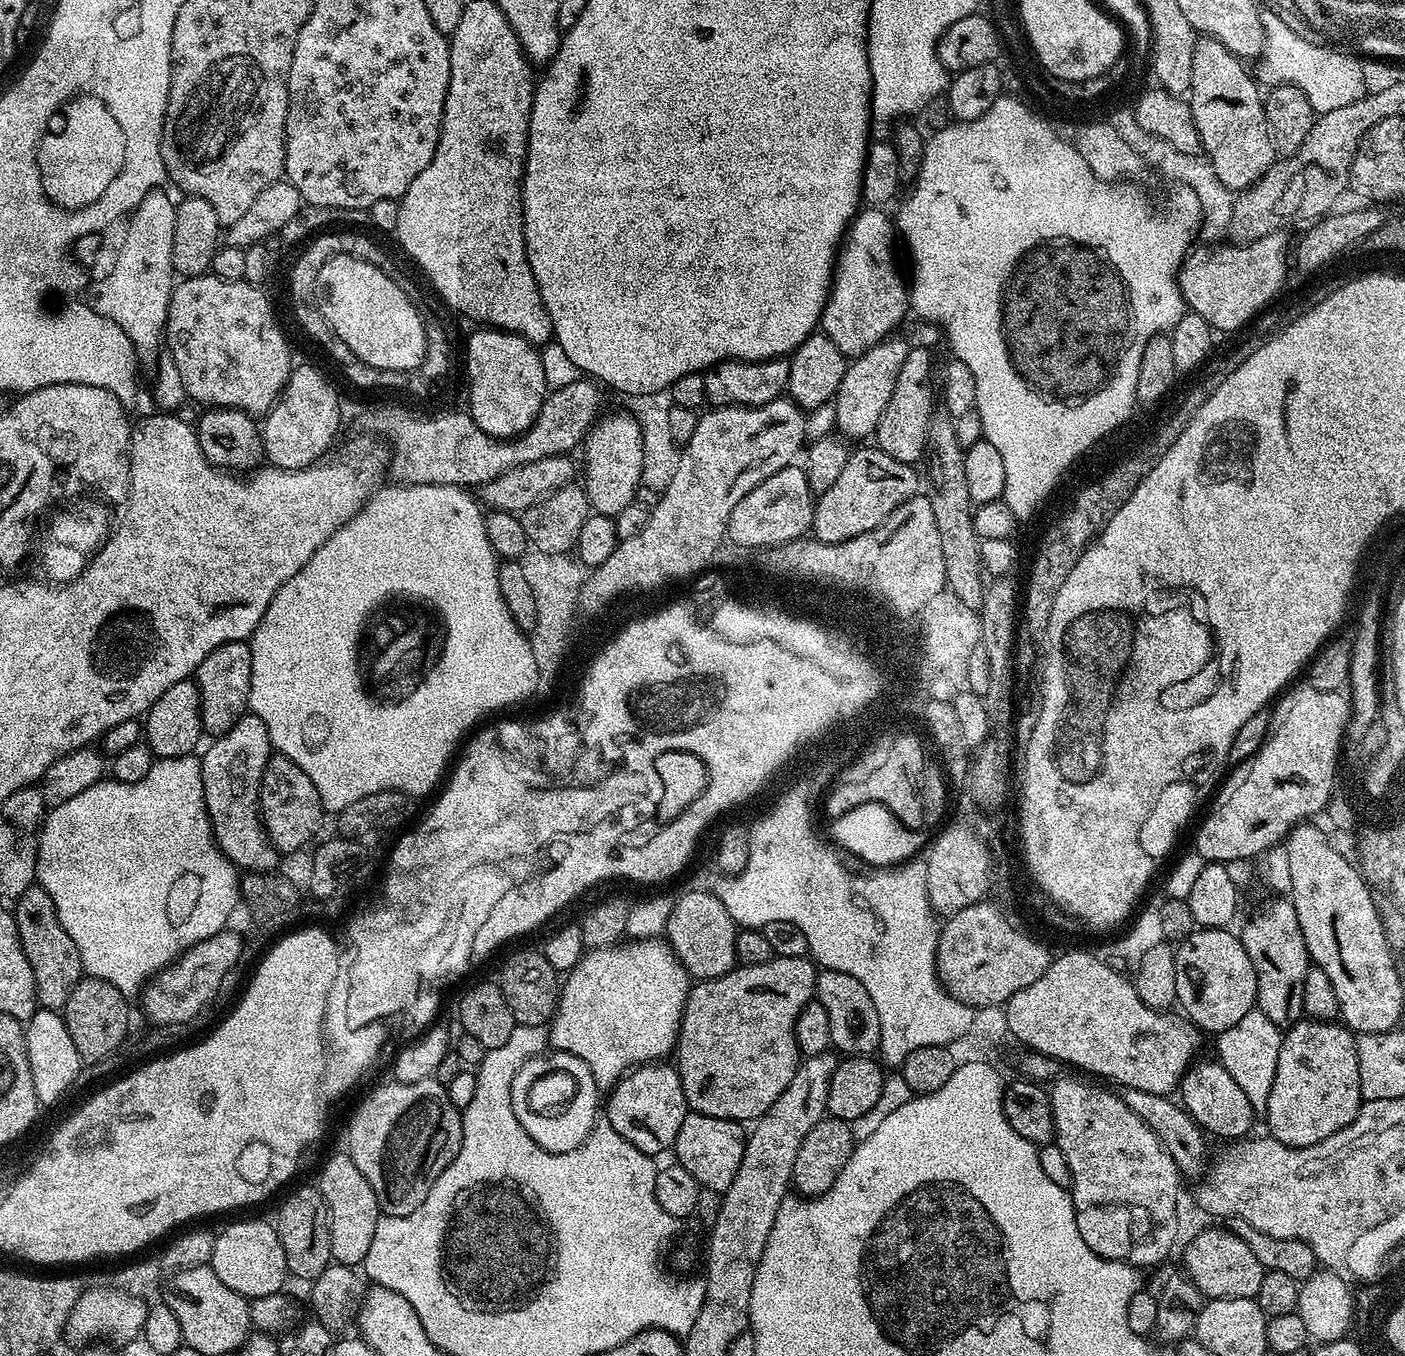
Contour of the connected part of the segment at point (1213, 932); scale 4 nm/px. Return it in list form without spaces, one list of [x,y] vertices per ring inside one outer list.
[[[1197,927],[1186,939],[1175,945],[1176,953],[1176,1004],[1179,1011],[1201,1033],[1222,1033],[1245,1017],[1246,1013],[1256,1008],[1256,975],[1250,962],[1250,954],[1242,946],[1239,935],[1228,928]]]

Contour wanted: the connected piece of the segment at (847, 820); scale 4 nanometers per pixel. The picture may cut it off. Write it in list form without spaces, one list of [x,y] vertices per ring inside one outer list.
[[[863,803],[832,821],[835,840],[870,866],[891,866],[919,855],[928,844],[923,829],[907,827],[888,807],[881,803]]]

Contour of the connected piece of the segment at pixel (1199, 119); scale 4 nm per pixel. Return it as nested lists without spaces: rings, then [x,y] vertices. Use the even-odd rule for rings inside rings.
[[[1211,38],[1197,39],[1194,46],[1194,66],[1192,67],[1192,86],[1190,103],[1192,121],[1200,135],[1200,147],[1214,168],[1214,173],[1236,194],[1252,187],[1271,170],[1278,159],[1275,145],[1272,143],[1271,130],[1261,99],[1257,97],[1257,87],[1253,73],[1243,68],[1240,57],[1236,56],[1218,40]]]

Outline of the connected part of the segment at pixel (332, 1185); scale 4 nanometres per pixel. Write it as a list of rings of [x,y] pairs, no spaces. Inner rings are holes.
[[[347,1154],[332,1156],[320,1172],[318,1187],[328,1207],[328,1229],[332,1259],[338,1264],[363,1265],[366,1254],[370,1254],[370,1242],[374,1242],[374,1230],[382,1215],[378,1198],[370,1190],[370,1182],[362,1178],[362,1170],[354,1166]]]

